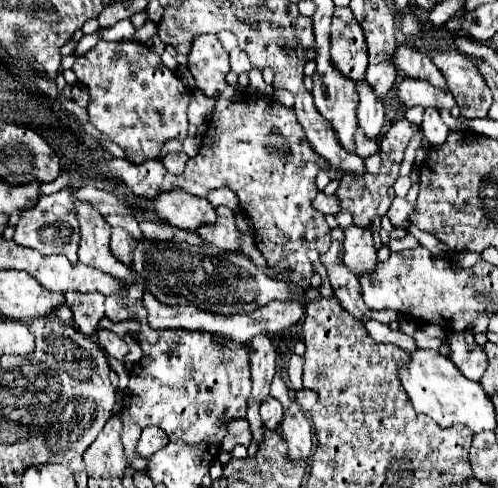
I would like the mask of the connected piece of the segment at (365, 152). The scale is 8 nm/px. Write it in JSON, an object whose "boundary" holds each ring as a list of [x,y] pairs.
{"boundary":[[[358,127],[358,133],[356,133],[356,153],[364,159],[364,157],[368,157],[368,155],[374,155],[376,151],[378,151],[378,143],[376,141],[370,141],[364,133],[362,133],[362,129]]]}

